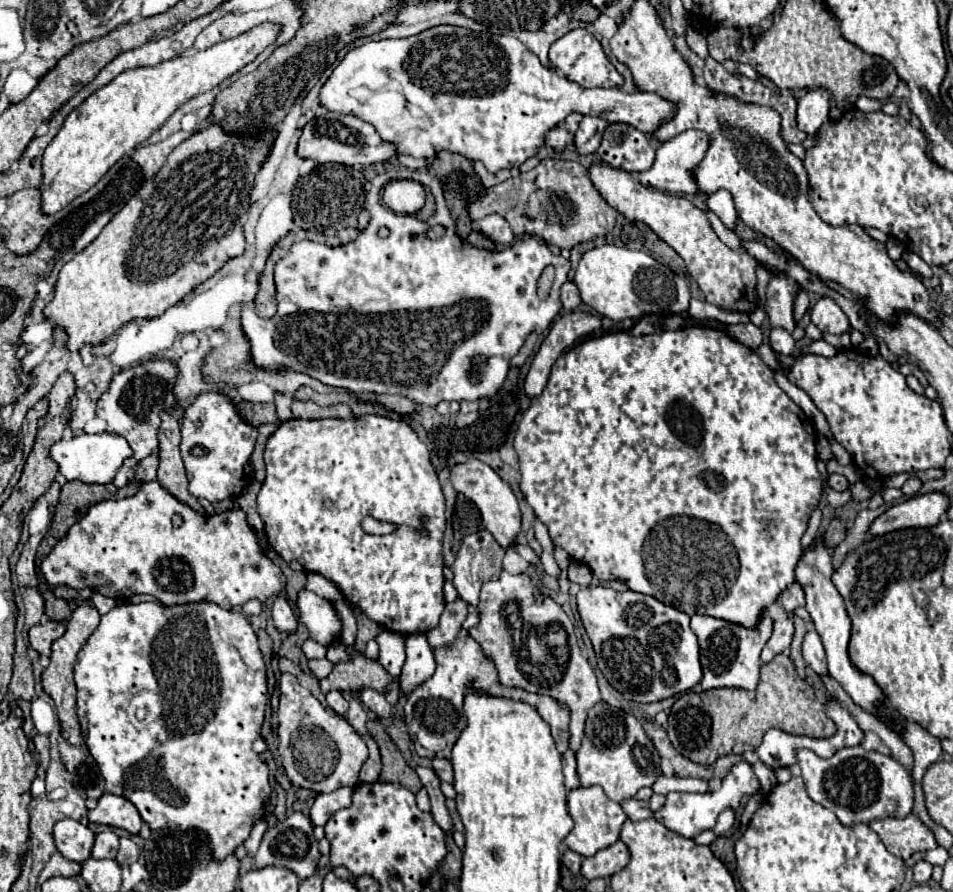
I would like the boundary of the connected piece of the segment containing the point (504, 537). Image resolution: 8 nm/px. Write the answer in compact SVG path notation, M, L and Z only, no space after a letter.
M469 458L463 464L451 466L451 484L457 492L465 494L469 500L473 500L477 504L481 518L483 518L483 526L493 534L493 538L503 548L511 546L515 534L521 530L521 510L519 510L519 502L517 502L515 494L507 486L507 482L503 482L499 478L499 474L485 462Z

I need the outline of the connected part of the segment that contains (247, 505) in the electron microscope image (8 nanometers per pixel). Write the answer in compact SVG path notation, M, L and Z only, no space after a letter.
M247 486L247 488L243 490L243 494L237 498L237 502L239 502L239 508L241 508L241 510L245 512L245 516L247 516L247 522L249 522L255 530L263 530L263 522L261 522L261 518L259 518L259 514L257 514L257 506L255 506L257 494L259 494L259 486Z

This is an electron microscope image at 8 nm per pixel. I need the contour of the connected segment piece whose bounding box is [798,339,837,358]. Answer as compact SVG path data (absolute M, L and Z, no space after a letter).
M821 339L821 340L813 341L809 346L807 346L802 351L802 353L798 357L808 353L817 354L817 355L825 356L826 358L830 358L837 353L837 350L833 346L825 342L823 339Z

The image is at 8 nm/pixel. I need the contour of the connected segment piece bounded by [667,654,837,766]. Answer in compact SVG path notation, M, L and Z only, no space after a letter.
M787 654L775 656L769 664L761 668L759 684L755 690L737 690L737 688L715 688L707 692L687 692L683 694L671 708L671 714L667 718L667 736L675 750L689 758L695 764L709 766L717 758L727 754L745 754L755 750L761 744L761 738L767 730L779 728L789 734L803 734L809 738L829 738L837 732L835 722L825 714L825 706L815 698L811 686L801 680L795 672L795 666Z

